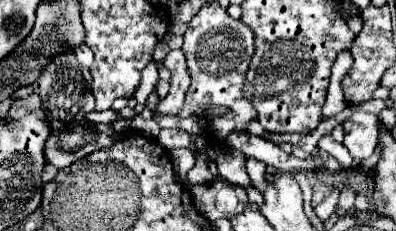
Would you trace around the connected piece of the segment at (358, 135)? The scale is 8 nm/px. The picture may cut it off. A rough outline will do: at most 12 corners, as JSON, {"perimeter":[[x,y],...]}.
{"perimeter":[[355,113],[345,123],[343,145],[355,161],[373,155],[379,117]]}

